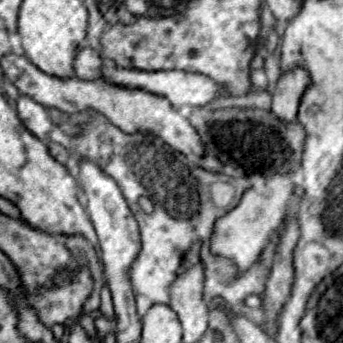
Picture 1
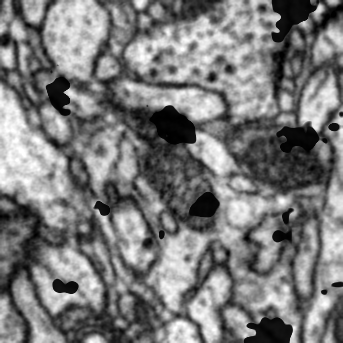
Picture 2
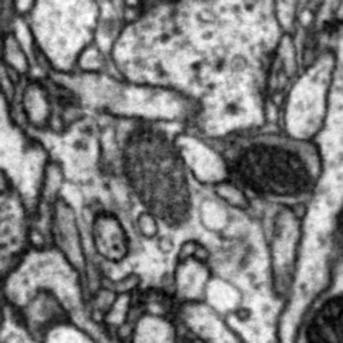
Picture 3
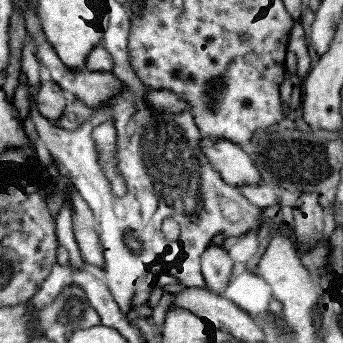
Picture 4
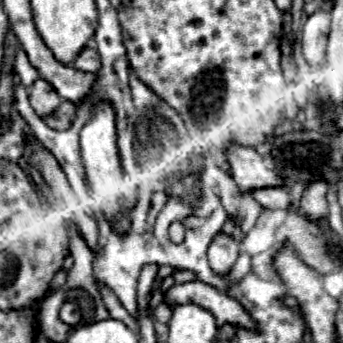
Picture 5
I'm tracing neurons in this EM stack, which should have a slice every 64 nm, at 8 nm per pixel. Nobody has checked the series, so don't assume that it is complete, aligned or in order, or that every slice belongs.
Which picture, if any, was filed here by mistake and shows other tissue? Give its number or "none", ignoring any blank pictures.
none

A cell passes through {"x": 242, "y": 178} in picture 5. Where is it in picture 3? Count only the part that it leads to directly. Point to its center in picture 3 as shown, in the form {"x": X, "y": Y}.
{"x": 209, "y": 165}

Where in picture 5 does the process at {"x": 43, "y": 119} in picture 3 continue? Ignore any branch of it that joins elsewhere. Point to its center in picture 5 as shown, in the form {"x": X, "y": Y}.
{"x": 45, "y": 101}

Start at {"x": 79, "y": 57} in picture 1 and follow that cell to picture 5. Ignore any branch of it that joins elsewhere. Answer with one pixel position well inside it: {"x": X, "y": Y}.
{"x": 88, "y": 62}

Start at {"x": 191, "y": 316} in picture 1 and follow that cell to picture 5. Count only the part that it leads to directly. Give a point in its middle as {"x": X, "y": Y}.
{"x": 223, "y": 252}

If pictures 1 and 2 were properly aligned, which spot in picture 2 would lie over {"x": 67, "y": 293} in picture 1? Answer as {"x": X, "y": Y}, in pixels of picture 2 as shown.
{"x": 86, "y": 306}

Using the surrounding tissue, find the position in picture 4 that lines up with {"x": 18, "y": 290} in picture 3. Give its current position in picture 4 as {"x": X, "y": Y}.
{"x": 45, "y": 298}

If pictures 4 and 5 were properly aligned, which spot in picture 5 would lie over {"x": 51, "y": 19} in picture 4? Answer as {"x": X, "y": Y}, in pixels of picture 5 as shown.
{"x": 45, "y": 22}

